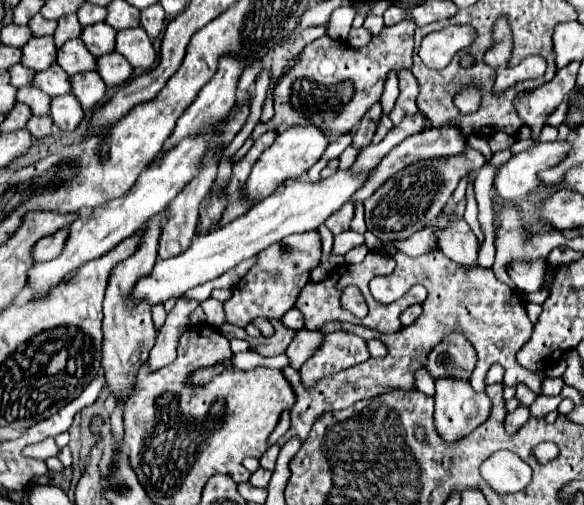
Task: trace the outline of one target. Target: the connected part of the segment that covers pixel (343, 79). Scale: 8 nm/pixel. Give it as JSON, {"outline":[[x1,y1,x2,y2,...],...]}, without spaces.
{"outline":[[404,19,392,27,384,27,364,49,348,49,344,43,334,41,328,35,312,41,304,47,298,65,274,91,276,115,266,125,258,123,250,137,258,139,264,131,288,129,294,125,314,125,326,135,344,135,358,129,366,111,380,101,388,73,412,69,414,29,416,23]]}

